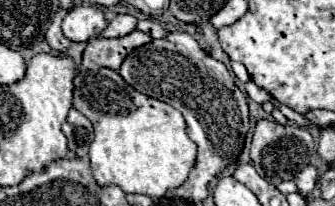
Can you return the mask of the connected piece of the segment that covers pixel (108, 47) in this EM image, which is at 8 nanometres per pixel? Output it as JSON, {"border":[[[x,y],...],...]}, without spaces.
{"border":[[[135,29],[133,33],[129,33],[127,37],[119,37],[119,39],[91,39],[85,53],[83,53],[83,67],[85,69],[101,69],[101,67],[109,67],[109,69],[119,69],[119,65],[123,63],[123,59],[137,47],[151,43],[153,39]]]}

